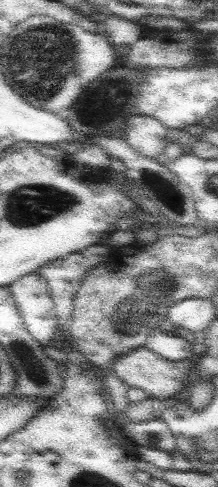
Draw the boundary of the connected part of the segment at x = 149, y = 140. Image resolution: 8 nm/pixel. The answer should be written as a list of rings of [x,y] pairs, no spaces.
[[[137,114],[128,121],[128,129],[122,137],[134,151],[146,158],[160,157],[168,143],[164,123],[144,114]]]

